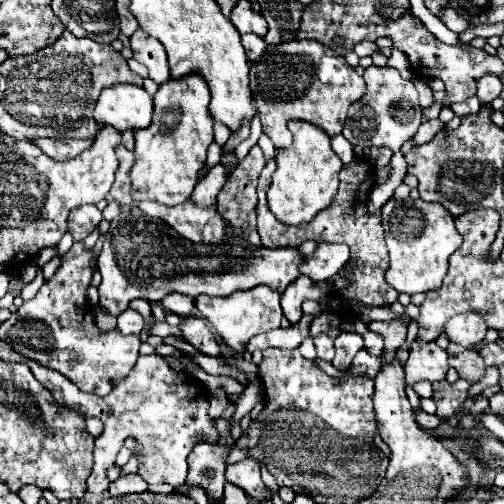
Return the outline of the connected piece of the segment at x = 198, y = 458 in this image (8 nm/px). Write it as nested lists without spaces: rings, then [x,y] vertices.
[[[195,446],[187,458],[189,462],[189,474],[185,484],[187,486],[201,486],[209,502],[221,502],[223,500],[223,488],[225,488],[225,460],[229,456],[227,448],[215,446]]]

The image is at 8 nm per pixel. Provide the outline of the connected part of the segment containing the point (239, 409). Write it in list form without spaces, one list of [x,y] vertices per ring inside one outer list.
[[[257,378],[252,383],[245,387],[245,390],[236,404],[232,421],[230,423],[238,423],[240,420],[248,414],[263,397],[262,385]]]

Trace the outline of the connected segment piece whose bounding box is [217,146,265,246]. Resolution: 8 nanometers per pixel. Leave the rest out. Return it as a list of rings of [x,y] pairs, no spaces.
[[[253,146],[251,152],[241,160],[241,164],[233,170],[231,178],[227,180],[227,184],[221,188],[219,192],[219,212],[223,214],[225,222],[229,224],[229,228],[233,230],[233,234],[237,238],[243,238],[245,242],[249,242],[251,246],[261,246],[261,238],[257,234],[257,226],[255,226],[255,206],[257,206],[257,194],[255,194],[255,186],[257,186],[257,178],[263,170],[263,152],[259,146]]]

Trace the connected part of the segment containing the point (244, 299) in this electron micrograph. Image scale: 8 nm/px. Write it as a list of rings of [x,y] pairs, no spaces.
[[[255,286],[251,290],[237,291],[228,297],[211,297],[203,294],[195,300],[195,306],[199,314],[211,322],[211,326],[217,330],[221,340],[233,352],[243,352],[247,342],[255,334],[279,328],[281,316],[283,316],[279,298],[281,296],[269,286]]]

